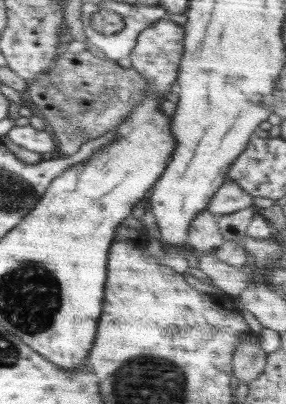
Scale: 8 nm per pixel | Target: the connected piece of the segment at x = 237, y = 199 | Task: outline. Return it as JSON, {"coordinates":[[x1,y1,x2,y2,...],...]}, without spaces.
{"coordinates":[[234,181,223,183,216,194,208,202,207,210,209,213,220,217,237,213,240,209,253,206,252,195,246,193,242,187,238,187]]}

